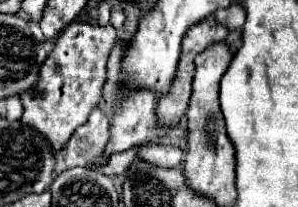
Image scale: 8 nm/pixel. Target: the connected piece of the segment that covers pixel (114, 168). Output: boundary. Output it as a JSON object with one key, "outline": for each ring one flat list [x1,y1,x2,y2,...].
{"outline":[[133,146,125,152,117,152,117,154,111,154,109,160,107,160,107,166,97,166,97,170,101,174,107,174,107,176,113,176,113,174,123,174,127,170,127,164,131,164,131,160,135,160,135,154,139,152,141,146]]}

